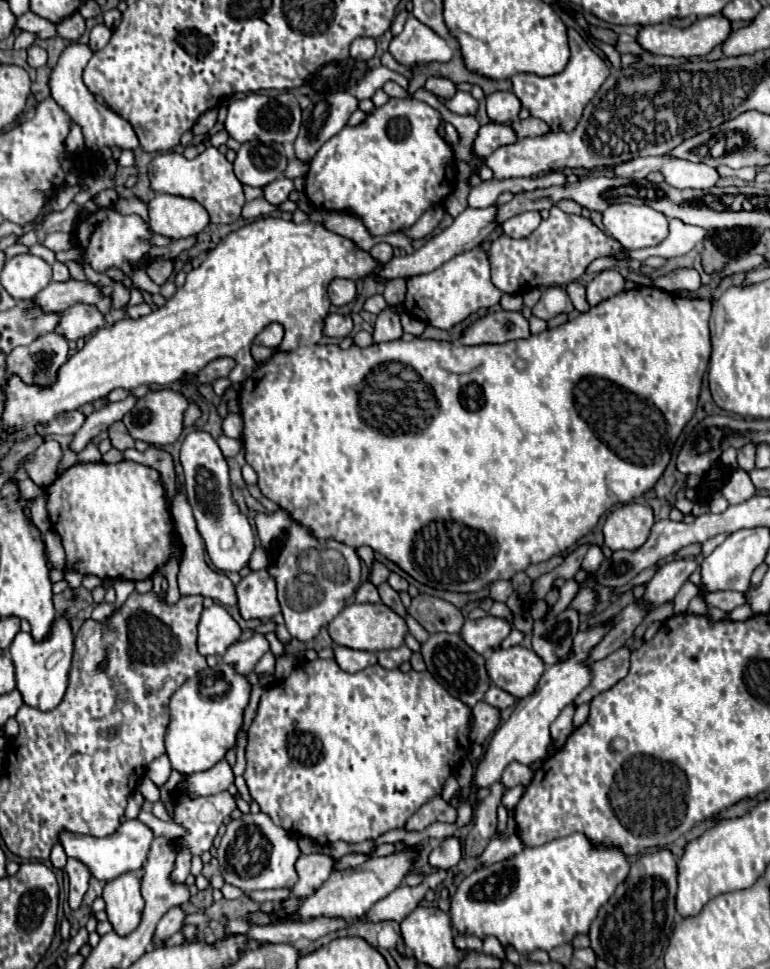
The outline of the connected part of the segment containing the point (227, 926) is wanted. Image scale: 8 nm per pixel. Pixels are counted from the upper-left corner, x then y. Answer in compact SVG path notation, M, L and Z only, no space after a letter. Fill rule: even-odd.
M241 918L233 919L233 920L226 920L224 923L224 930L227 933L242 933L246 935L246 933L250 931L248 927L250 927L250 924Z

